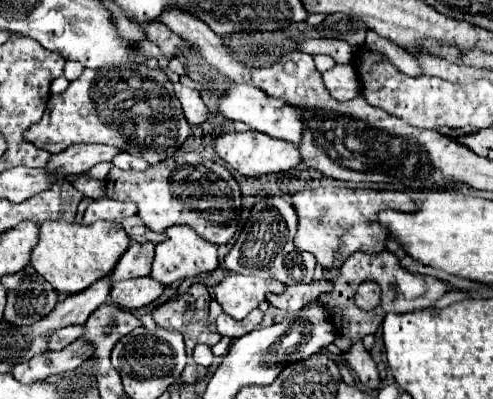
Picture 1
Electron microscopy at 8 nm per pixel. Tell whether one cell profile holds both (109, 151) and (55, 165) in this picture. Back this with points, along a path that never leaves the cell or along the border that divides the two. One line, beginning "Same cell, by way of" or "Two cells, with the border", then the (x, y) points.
Same cell, by way of (95, 151), (69, 160), (56, 164)

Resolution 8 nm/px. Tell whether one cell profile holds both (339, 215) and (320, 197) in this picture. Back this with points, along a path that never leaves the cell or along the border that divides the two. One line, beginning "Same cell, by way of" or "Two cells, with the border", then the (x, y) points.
Same cell, by way of (332, 203)

